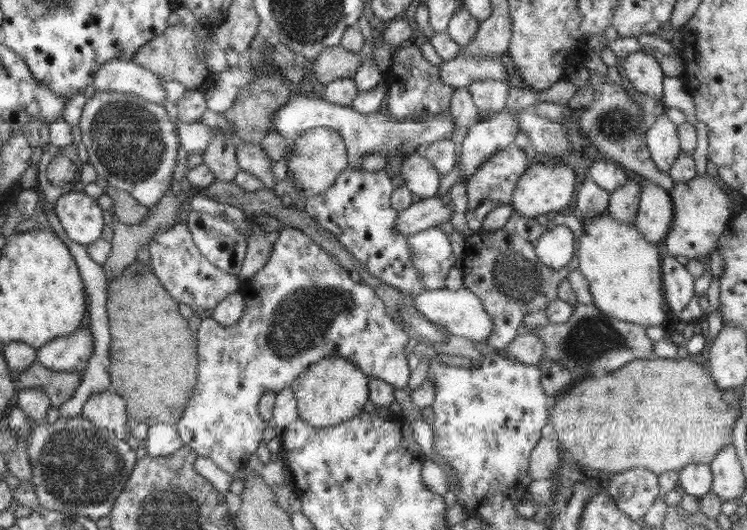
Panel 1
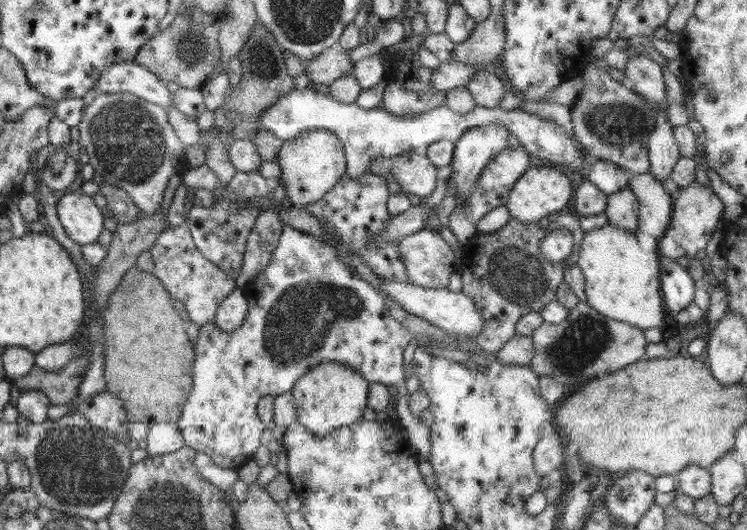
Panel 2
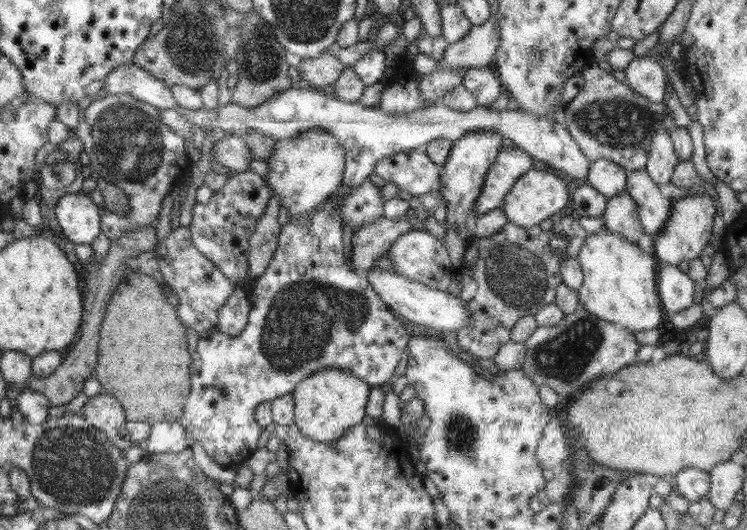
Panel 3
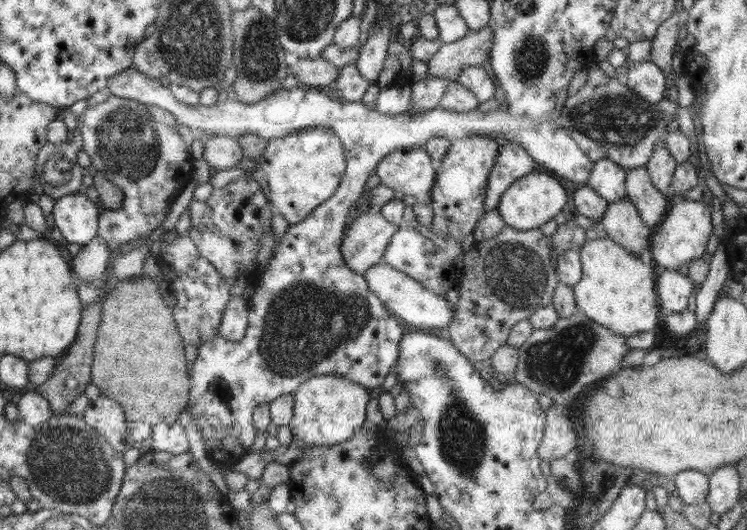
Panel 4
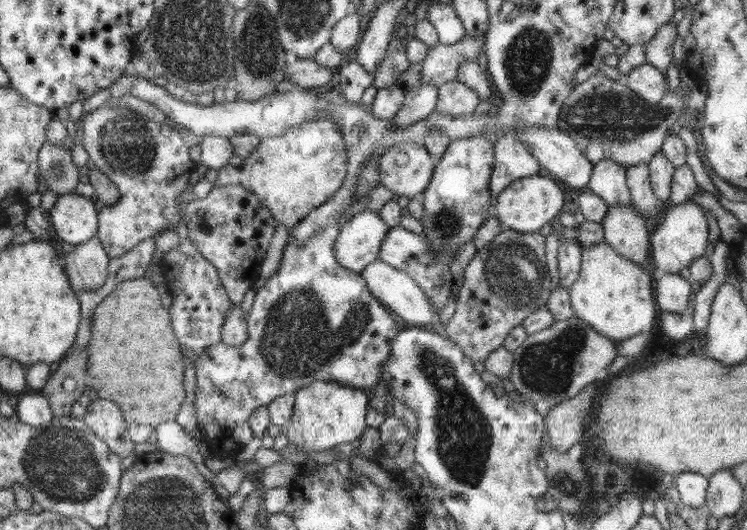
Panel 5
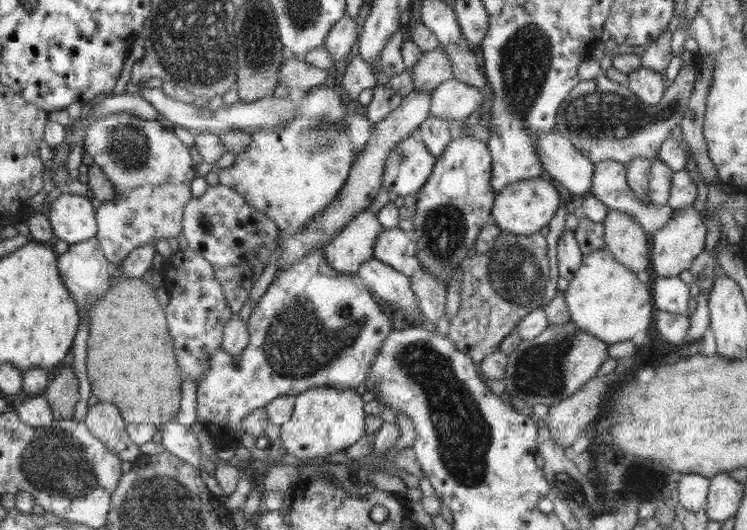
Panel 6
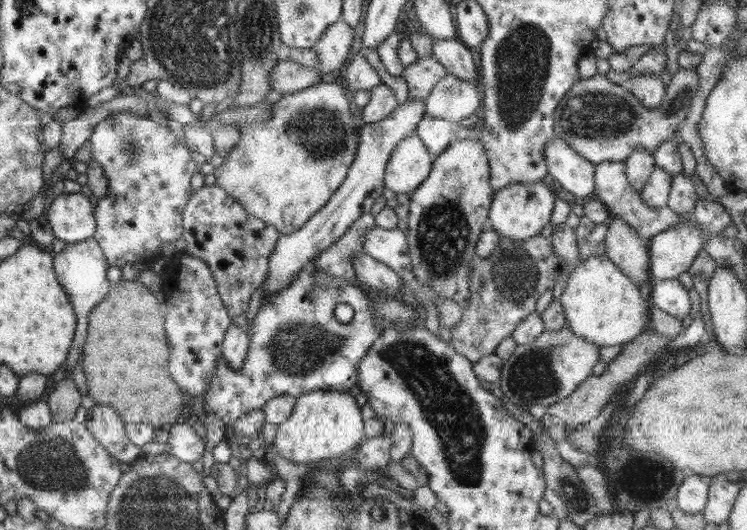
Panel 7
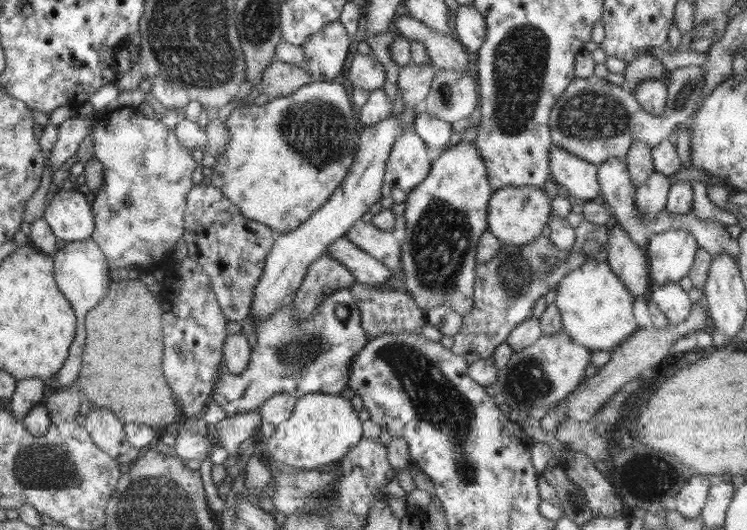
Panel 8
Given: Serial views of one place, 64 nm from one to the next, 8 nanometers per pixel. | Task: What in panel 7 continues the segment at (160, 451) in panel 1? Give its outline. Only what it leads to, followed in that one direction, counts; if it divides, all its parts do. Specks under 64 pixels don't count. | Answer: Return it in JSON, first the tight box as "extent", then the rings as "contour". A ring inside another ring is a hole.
{"extent":[167,423,205,466],"contour":[[[175,423],[170,428],[169,435],[167,452],[179,458],[181,462],[192,466],[200,461],[205,452],[205,444],[195,434],[190,423]]]}

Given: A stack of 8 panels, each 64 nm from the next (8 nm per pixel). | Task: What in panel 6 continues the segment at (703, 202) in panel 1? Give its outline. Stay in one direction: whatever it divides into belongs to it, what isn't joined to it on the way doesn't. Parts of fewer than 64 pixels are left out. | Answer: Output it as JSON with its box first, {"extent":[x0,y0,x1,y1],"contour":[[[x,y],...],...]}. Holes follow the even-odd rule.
{"extent":[649,205,706,277],"contour":[[[693,205],[691,208],[673,210],[671,220],[650,236],[649,260],[655,270],[654,277],[678,276],[683,270],[689,270],[694,259],[706,248],[706,234],[701,213]]]}

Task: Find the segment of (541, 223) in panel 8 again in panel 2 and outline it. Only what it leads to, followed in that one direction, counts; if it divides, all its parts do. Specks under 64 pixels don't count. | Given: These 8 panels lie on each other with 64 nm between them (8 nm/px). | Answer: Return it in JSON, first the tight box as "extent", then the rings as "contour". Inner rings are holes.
{"extent":[505,164,573,224],"contour":[[[544,164],[541,167],[530,167],[526,170],[509,192],[505,205],[508,207],[511,218],[517,218],[526,224],[537,223],[544,216],[547,217],[552,212],[559,212],[566,208],[573,192],[570,178],[566,173],[558,171],[554,166]]]}

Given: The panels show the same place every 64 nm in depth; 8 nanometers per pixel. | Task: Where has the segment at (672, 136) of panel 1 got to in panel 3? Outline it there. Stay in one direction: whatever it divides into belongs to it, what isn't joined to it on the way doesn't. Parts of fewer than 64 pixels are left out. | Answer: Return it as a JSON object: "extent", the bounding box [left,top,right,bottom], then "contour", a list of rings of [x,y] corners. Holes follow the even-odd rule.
{"extent":[645,123,680,187],"contour":[[[668,123],[654,133],[645,166],[645,171],[659,187],[671,182],[672,173],[680,161],[669,137],[669,128]]]}

